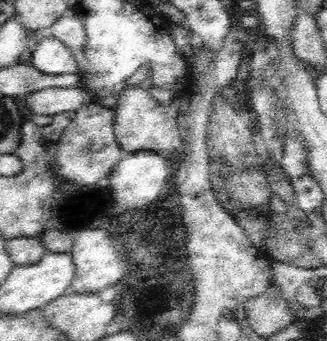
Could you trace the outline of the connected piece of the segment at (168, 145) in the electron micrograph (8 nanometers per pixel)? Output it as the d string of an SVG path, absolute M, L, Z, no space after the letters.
M127 86L117 96L117 101L118 103L114 107L114 112L116 112L114 115L114 133L124 152L151 151L163 159L170 159L172 155L185 151L185 143L177 121L181 96L175 95L171 105L163 106L158 100L152 98L148 90L139 86Z

